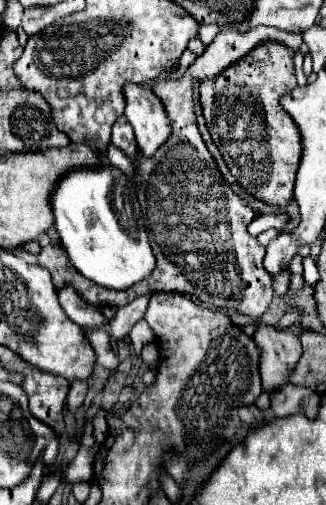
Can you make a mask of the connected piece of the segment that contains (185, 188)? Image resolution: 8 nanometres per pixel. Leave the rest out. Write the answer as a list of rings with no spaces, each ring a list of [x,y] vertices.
[[[266,26],[250,28],[248,32],[222,30],[214,38],[214,42],[206,46],[204,54],[198,56],[196,62],[178,80],[158,80],[154,86],[154,94],[160,96],[172,122],[172,136],[168,138],[168,142],[152,158],[140,154],[140,166],[136,166],[138,200],[146,220],[148,238],[158,260],[154,272],[138,286],[128,290],[110,290],[98,286],[84,278],[80,272],[76,272],[72,266],[68,266],[70,262],[66,252],[60,246],[54,246],[48,234],[44,234],[38,264],[52,274],[52,282],[56,288],[72,284],[76,292],[94,306],[126,306],[136,296],[148,292],[176,290],[190,294],[194,302],[206,308],[236,310],[256,320],[264,314],[274,296],[274,290],[272,276],[262,266],[266,250],[258,244],[254,236],[246,232],[246,226],[250,224],[250,220],[256,218],[256,214],[224,182],[212,154],[208,152],[198,132],[196,116],[192,110],[194,84],[214,80],[218,74],[222,74],[222,70],[248,56],[256,46],[264,42],[278,42],[290,52],[298,52],[302,44],[302,34],[282,32]]]

